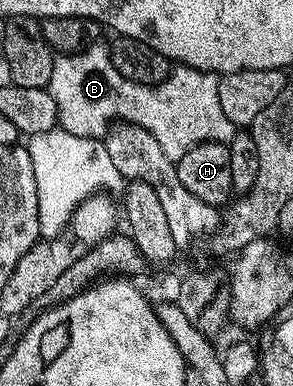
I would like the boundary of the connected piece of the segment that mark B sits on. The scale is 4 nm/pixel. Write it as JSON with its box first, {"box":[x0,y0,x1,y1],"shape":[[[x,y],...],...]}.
{"box":[47,42,238,161],"shape":[[[97,42],[81,52],[57,55],[56,61],[54,62],[52,77],[50,78],[47,89],[52,93],[52,97],[56,103],[56,118],[59,127],[63,129],[63,131],[98,140],[108,135],[108,130],[113,127],[115,120],[127,122],[129,124],[137,124],[138,126],[142,126],[150,134],[154,134],[154,138],[158,138],[158,146],[162,146],[162,150],[166,150],[166,158],[175,161],[181,160],[194,146],[204,144],[208,140],[217,141],[219,144],[228,144],[236,136],[238,131],[237,126],[228,120],[220,105],[219,75],[215,72],[200,72],[196,68],[193,68],[191,72],[180,72],[180,76],[176,76],[176,100],[168,100],[168,92],[140,92],[140,88],[132,88],[132,85],[134,85],[134,81],[122,78],[122,74],[118,74],[118,70],[114,70],[114,62],[112,61],[112,53],[109,45],[107,43],[104,44],[104,42]]]}

